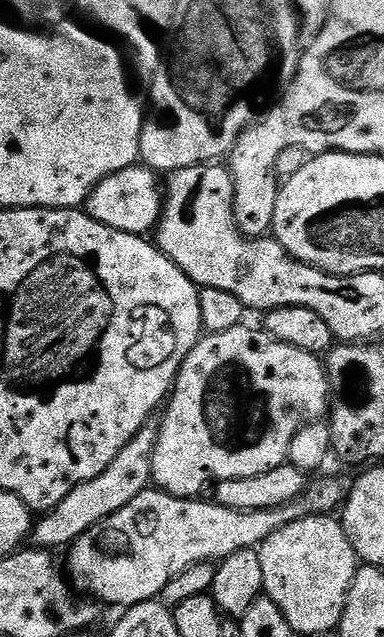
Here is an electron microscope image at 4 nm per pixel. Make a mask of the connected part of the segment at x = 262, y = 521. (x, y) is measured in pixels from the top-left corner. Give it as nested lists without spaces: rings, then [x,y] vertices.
[[[321,479],[318,483],[310,482],[300,497],[282,507],[272,507],[263,511],[236,511],[220,507],[215,501],[204,503],[204,498],[201,497],[180,499],[174,495],[168,495],[166,491],[150,489],[139,493],[139,497],[131,501],[131,505],[123,505],[119,513],[111,513],[107,521],[99,521],[95,529],[87,529],[83,537],[73,542],[72,547],[67,551],[69,555],[67,575],[72,586],[76,590],[78,587],[79,590],[86,591],[89,594],[86,596],[102,604],[105,602],[113,607],[128,609],[137,603],[156,600],[167,585],[167,581],[179,577],[179,573],[183,573],[183,569],[191,569],[191,565],[220,561],[231,557],[231,553],[239,553],[248,547],[260,548],[261,542],[271,537],[271,533],[295,521],[306,519],[309,515],[332,516],[342,506],[346,494],[346,488],[344,486],[341,488],[339,480]]]

